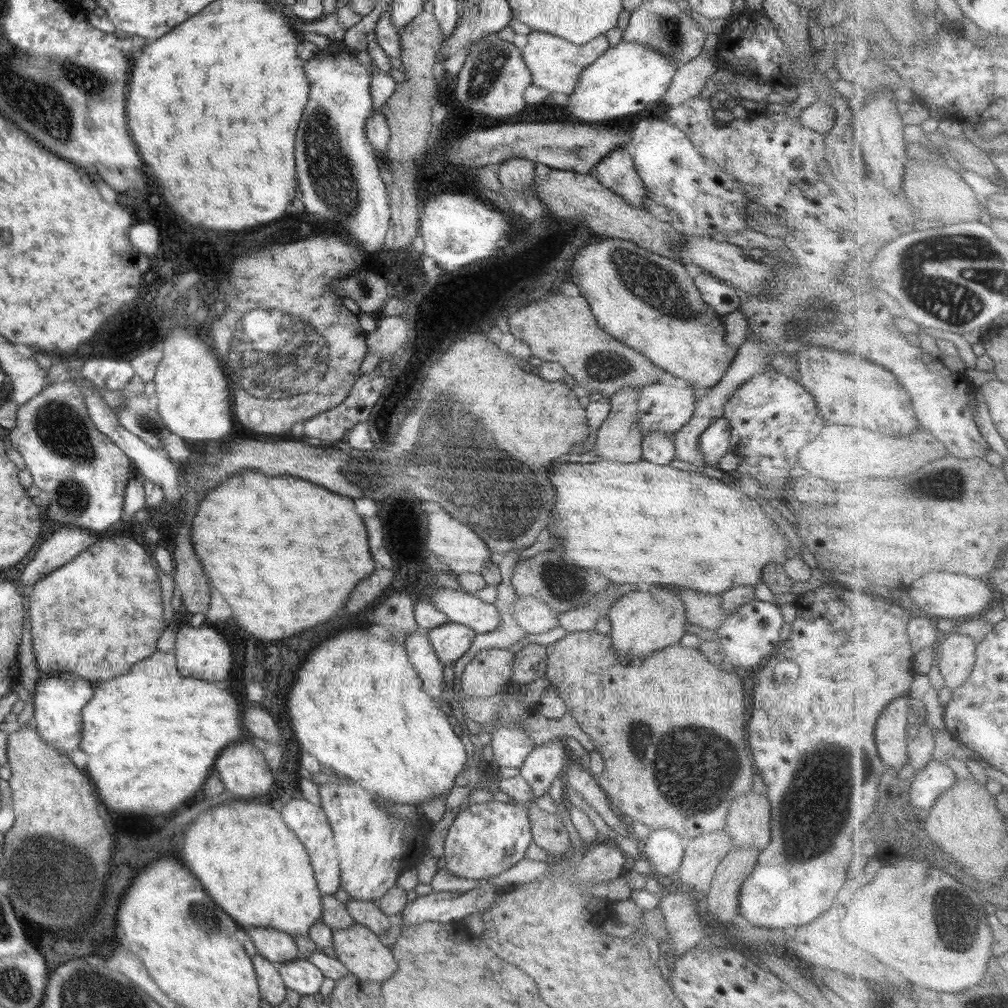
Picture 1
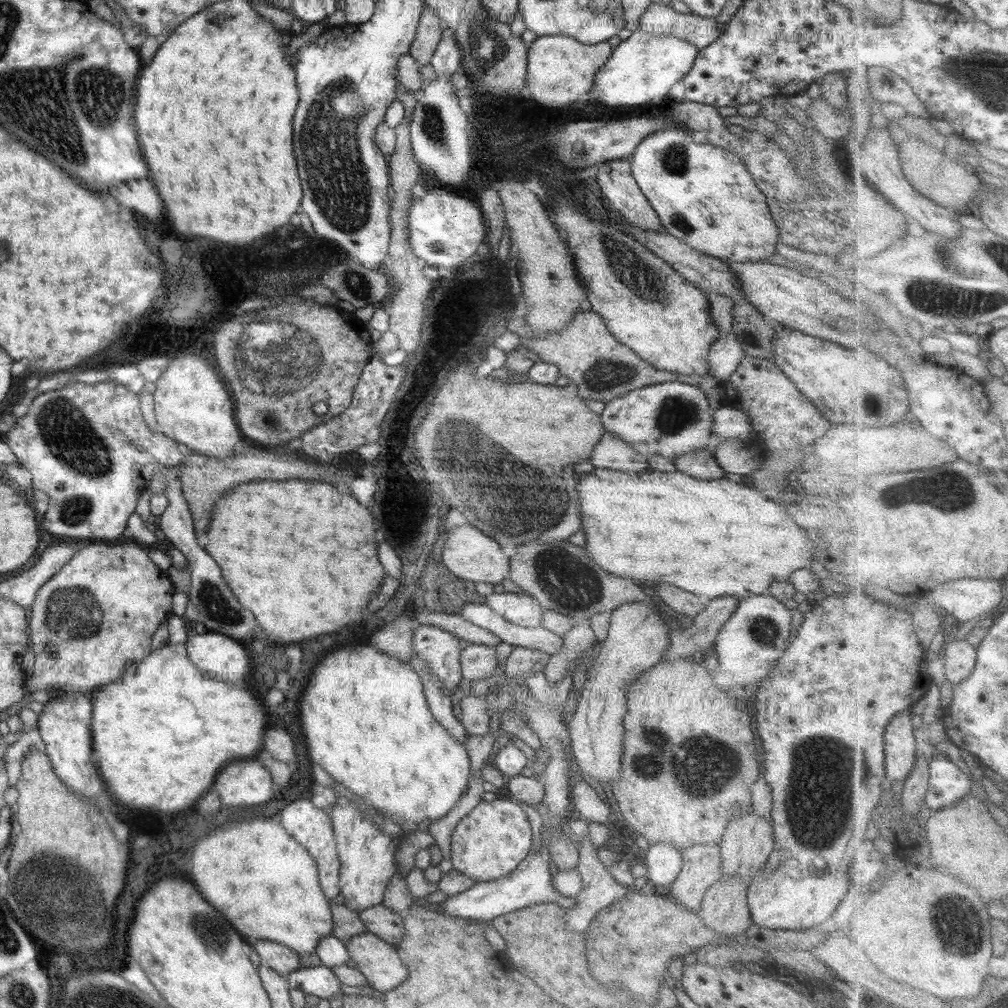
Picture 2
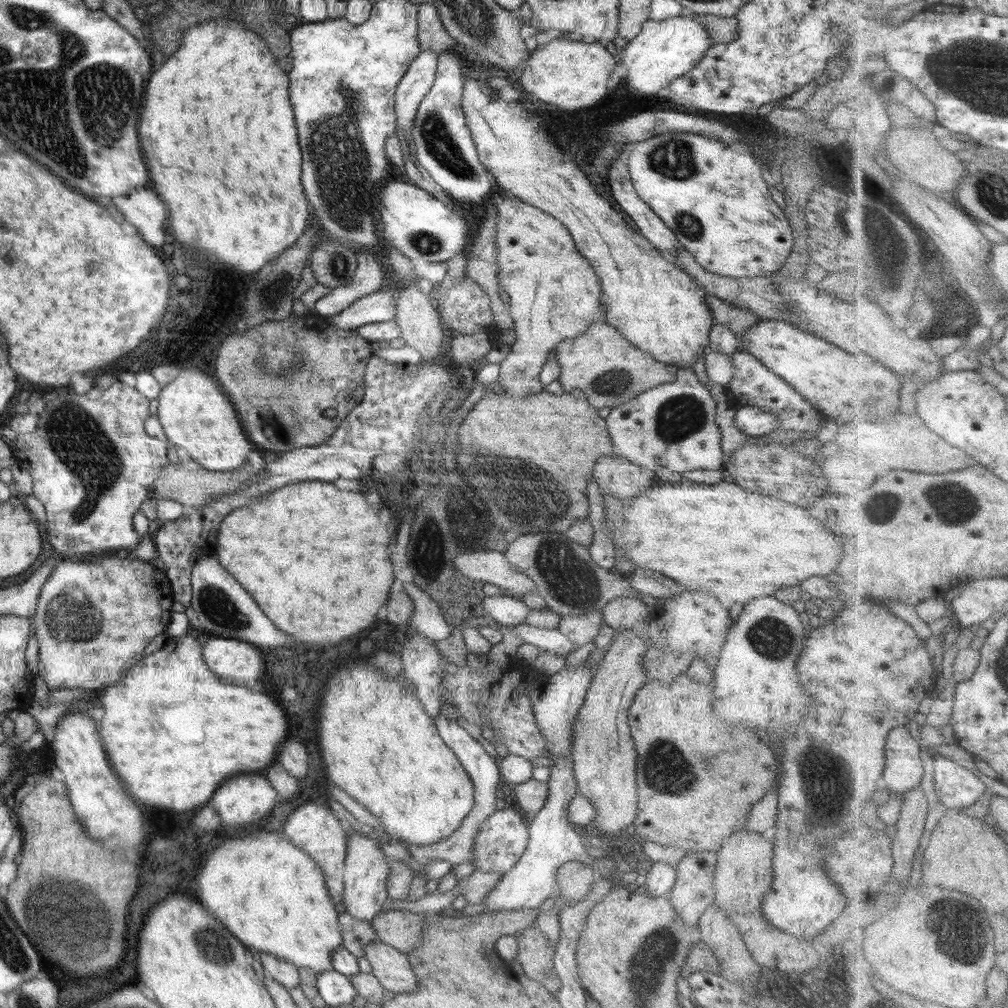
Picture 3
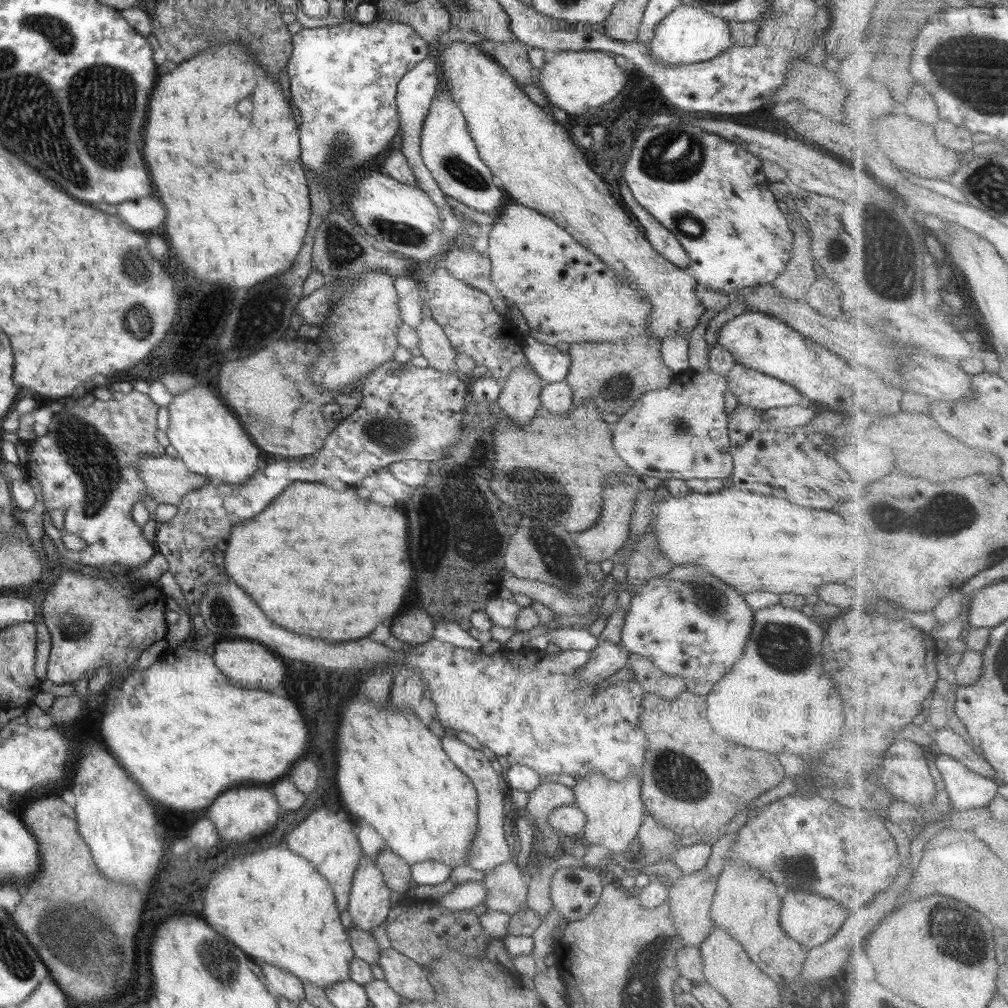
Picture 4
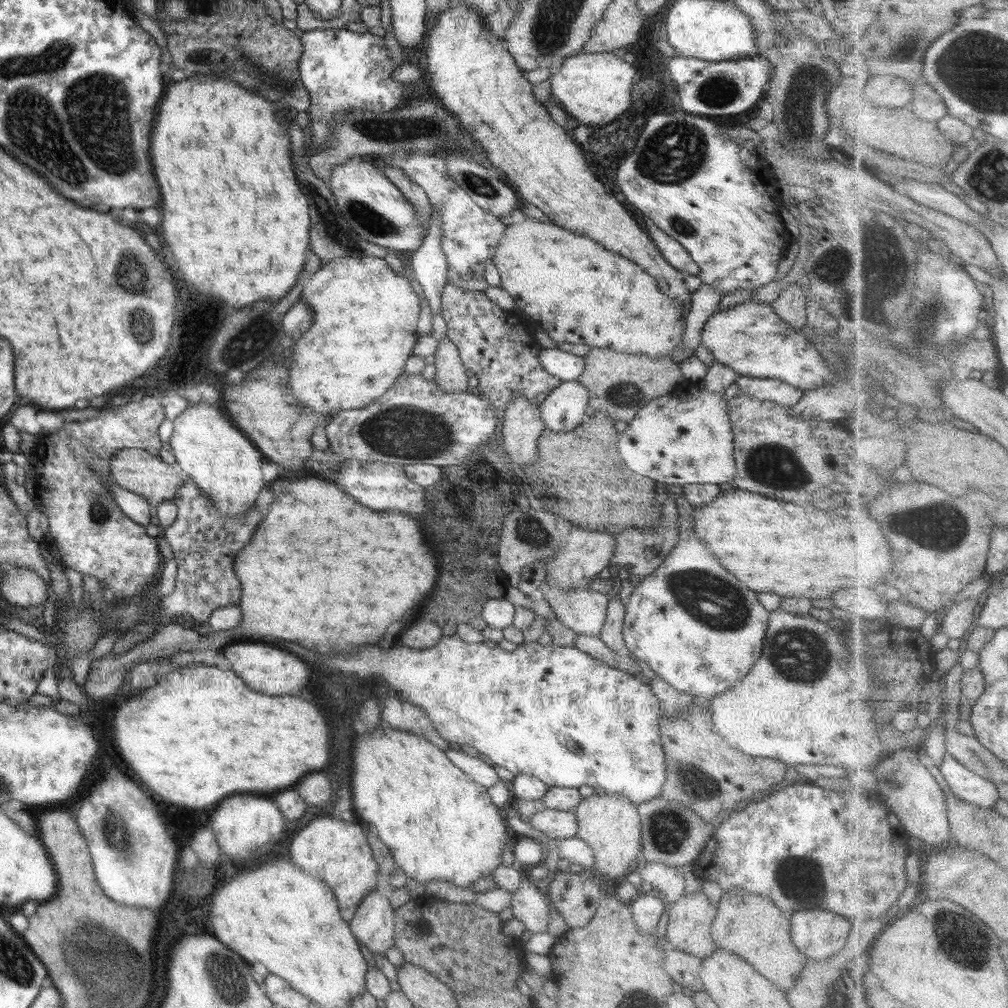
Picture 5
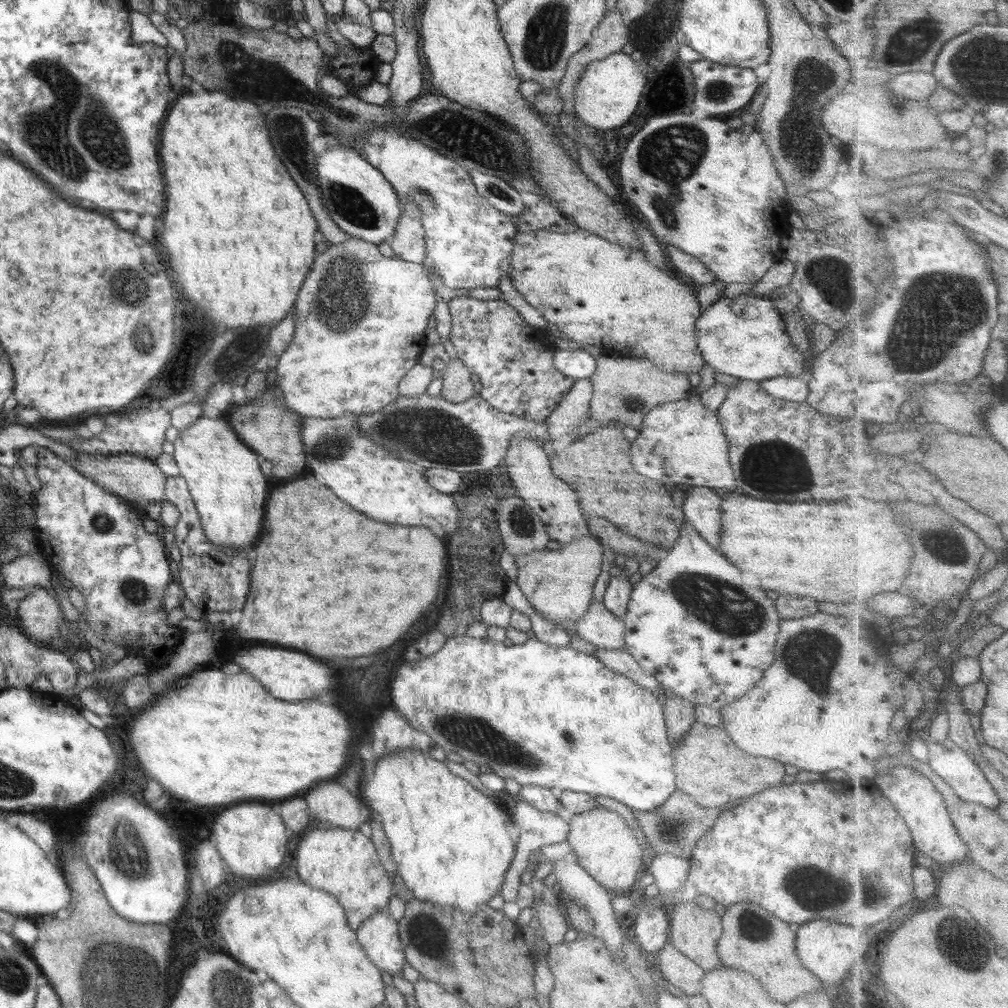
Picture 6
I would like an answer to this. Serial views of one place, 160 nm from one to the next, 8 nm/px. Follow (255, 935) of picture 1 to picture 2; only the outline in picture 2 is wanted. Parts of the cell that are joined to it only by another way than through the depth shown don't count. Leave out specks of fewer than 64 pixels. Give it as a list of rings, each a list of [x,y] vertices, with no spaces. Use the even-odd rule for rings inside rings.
[[[257,940],[254,948],[263,964],[284,976],[302,967],[298,958],[299,954],[294,949],[279,942]]]

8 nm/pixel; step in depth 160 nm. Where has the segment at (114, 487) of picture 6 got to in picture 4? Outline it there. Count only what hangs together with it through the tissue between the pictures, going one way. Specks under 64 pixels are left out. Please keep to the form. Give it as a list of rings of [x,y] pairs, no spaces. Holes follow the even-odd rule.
[[[145,454],[141,456],[141,461],[138,465],[140,478],[146,485],[145,494],[150,496],[159,504],[171,504],[178,506],[185,494],[192,492],[194,489],[198,490],[204,485],[209,484],[209,478],[193,473],[184,464],[183,460],[176,457],[170,457],[170,455],[152,455]]]

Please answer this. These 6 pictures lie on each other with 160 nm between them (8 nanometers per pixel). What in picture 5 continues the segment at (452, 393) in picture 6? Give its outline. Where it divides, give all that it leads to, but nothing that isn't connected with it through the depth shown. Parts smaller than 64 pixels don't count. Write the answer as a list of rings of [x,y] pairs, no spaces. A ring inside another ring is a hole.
[[[446,337],[435,350],[435,375],[433,380],[446,392],[472,391],[468,385],[470,372],[461,361],[459,350]]]

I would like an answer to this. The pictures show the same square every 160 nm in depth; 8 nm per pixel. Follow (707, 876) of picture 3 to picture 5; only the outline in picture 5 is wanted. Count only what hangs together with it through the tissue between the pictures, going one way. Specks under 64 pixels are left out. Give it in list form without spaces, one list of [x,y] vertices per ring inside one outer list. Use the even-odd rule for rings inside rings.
[[[700,891],[681,896],[669,908],[670,927],[665,938],[670,946],[702,960],[711,955],[718,947],[711,935],[717,905]]]

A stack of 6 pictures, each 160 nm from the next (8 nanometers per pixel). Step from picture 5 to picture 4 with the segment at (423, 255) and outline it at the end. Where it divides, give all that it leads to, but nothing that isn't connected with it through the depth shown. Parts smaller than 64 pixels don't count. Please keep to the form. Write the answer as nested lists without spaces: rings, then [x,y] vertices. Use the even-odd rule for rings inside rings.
[[[437,41],[434,42],[432,45],[432,50],[430,50],[430,53],[428,53],[423,59],[422,62],[419,62],[412,70],[409,70],[401,79],[400,82],[397,84],[397,95],[395,96],[396,104],[397,104],[397,111],[399,114],[399,127],[400,127],[400,133],[398,134],[398,147],[401,149],[401,151],[405,154],[405,157],[407,158],[408,164],[410,165],[410,168],[412,169],[412,172],[414,173],[414,176],[417,178],[418,182],[422,185],[422,190],[430,196],[430,200],[434,201],[434,206],[438,208],[438,212],[440,212],[440,219],[442,219],[442,227],[440,227],[440,234],[446,238],[446,240],[449,242],[447,244],[447,250],[443,252],[442,254],[439,254],[438,256],[435,256],[434,259],[430,261],[424,261],[424,263],[416,263],[415,267],[418,270],[418,274],[421,276],[422,280],[426,282],[429,279],[429,276],[434,274],[434,270],[438,270],[438,268],[441,267],[441,262],[444,260],[444,256],[446,252],[449,250],[449,248],[452,247],[452,242],[454,242],[454,238],[456,238],[456,234],[462,232],[462,226],[460,224],[460,219],[458,219],[450,210],[450,206],[448,206],[444,192],[442,192],[442,189],[438,186],[438,183],[434,180],[434,177],[432,176],[432,173],[426,168],[426,165],[423,163],[423,158],[421,157],[421,128],[424,122],[424,119],[426,118],[426,115],[428,114],[432,99],[434,98],[434,95],[437,93],[438,89],[442,87],[442,80],[441,75],[438,74],[436,71],[436,68],[438,65],[436,65],[436,60],[434,60],[434,56],[436,56],[436,52],[440,53],[441,48],[443,48],[443,41]]]

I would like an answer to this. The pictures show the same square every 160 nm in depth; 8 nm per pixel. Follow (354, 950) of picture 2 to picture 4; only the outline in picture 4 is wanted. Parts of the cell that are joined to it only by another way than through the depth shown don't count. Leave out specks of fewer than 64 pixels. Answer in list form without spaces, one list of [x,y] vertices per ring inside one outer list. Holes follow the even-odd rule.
[[[392,947],[381,949],[377,963],[384,971],[385,981],[400,996],[419,1001],[434,998],[435,992],[428,980],[426,968],[401,952]]]

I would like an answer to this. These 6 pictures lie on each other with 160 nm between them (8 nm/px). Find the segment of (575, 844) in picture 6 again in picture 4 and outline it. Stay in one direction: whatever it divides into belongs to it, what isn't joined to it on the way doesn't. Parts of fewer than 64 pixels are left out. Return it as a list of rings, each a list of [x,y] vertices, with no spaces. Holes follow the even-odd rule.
[[[588,773],[573,786],[575,804],[586,816],[581,838],[588,844],[600,845],[606,848],[610,855],[621,860],[630,848],[630,843],[640,830],[646,810],[641,799],[640,778],[628,773],[625,779],[613,781],[600,773]]]

